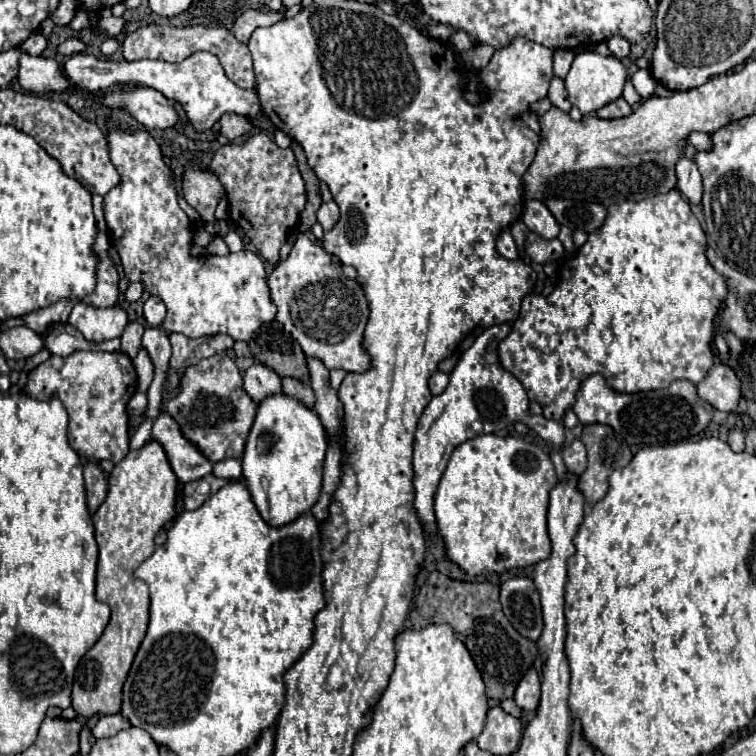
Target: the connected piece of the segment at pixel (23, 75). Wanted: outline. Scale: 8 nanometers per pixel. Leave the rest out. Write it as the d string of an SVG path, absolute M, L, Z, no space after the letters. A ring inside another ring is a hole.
M20 55L20 71L18 81L26 91L42 93L42 91L68 91L70 83L64 79L58 63L46 57Z

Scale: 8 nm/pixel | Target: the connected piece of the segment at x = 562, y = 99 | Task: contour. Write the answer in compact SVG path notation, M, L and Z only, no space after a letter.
M554 77L552 83L550 83L548 99L552 101L554 107L558 107L562 111L570 111L572 109L572 103L568 101L568 93L566 93L566 87L564 87L564 81L558 79L558 77Z

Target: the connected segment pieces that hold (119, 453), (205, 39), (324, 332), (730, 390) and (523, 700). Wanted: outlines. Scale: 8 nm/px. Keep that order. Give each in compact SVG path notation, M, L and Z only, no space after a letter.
M76 351L68 357L50 355L50 359L36 365L28 373L28 383L22 387L22 393L28 395L28 397L34 397L34 399L40 399L40 401L48 401L52 395L56 395L64 403L64 407L68 411L68 417L70 417L68 441L70 441L70 445L76 453L86 455L94 461L108 459L112 463L118 463L128 453L130 433L128 433L126 405L128 405L130 397L136 393L136 369L132 365L132 359L128 355L124 355L122 351L116 351L116 353Z
M148 23L148 25L138 27L134 33L126 35L126 39L122 41L122 51L124 51L126 61L162 59L162 61L170 61L170 63L178 63L196 51L208 51L220 59L228 79L232 79L238 87L254 89L254 85L256 85L256 77L252 71L252 55L248 51L248 47L238 43L234 39L234 35L224 27L208 29L202 25L198 25L198 27L172 27L172 25Z
M298 233L288 259L268 277L268 287L272 291L272 301L278 307L276 321L300 343L308 357L318 357L328 369L364 373L370 367L370 359L362 345L368 321L368 301L364 291L358 281L350 281L344 275L340 263L334 261L320 243Z
M718 363L698 385L698 395L710 405L714 405L714 409L732 413L736 411L742 397L742 383L728 365Z
M534 667L520 681L520 685L516 689L516 695L514 695L514 701L522 711L528 711L528 713L534 713L538 709L538 703L540 703L540 677L538 677Z

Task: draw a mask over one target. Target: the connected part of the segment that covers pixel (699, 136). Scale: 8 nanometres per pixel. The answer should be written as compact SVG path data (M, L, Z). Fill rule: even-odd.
M692 133L690 135L690 143L698 149L698 151L710 151L712 149L712 139L706 133Z

